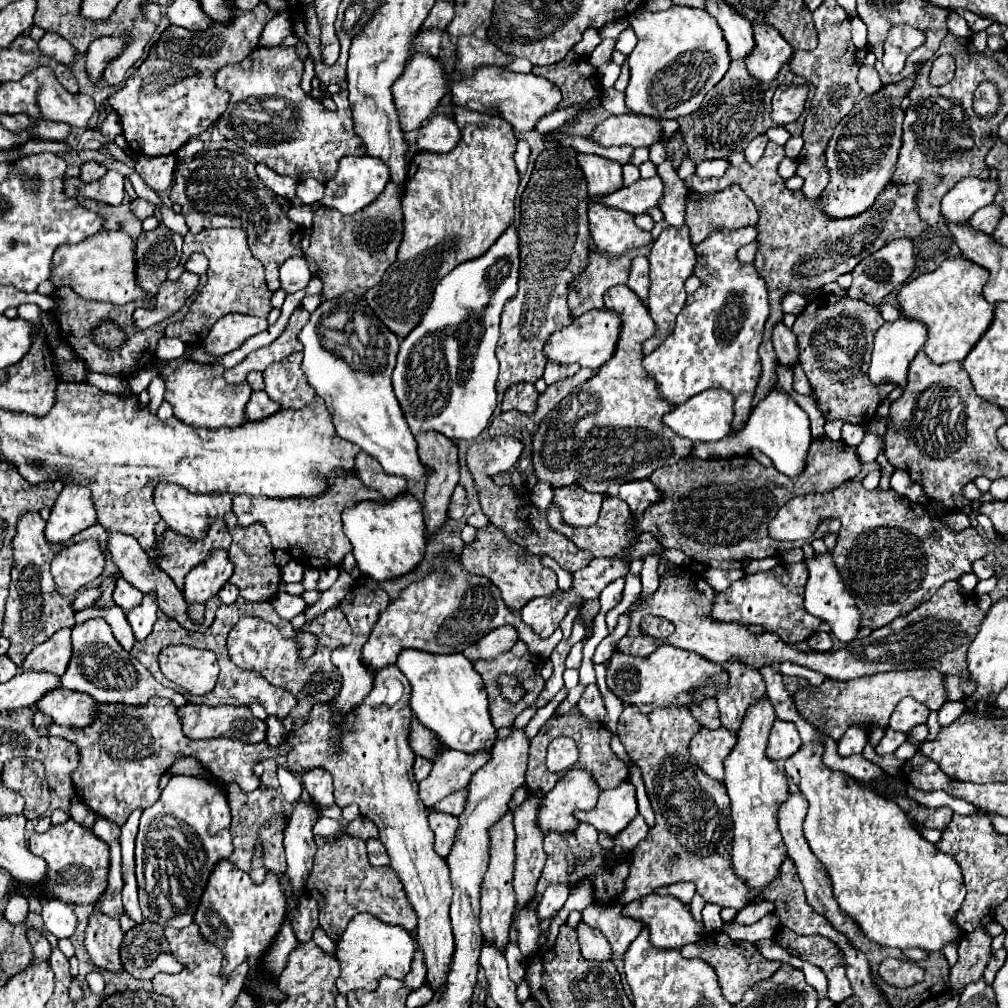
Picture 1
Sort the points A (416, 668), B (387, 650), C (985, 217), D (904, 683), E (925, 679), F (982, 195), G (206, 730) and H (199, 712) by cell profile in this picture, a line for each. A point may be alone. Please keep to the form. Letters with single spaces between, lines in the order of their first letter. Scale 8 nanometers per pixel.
A
B
C
D E
F
G H

